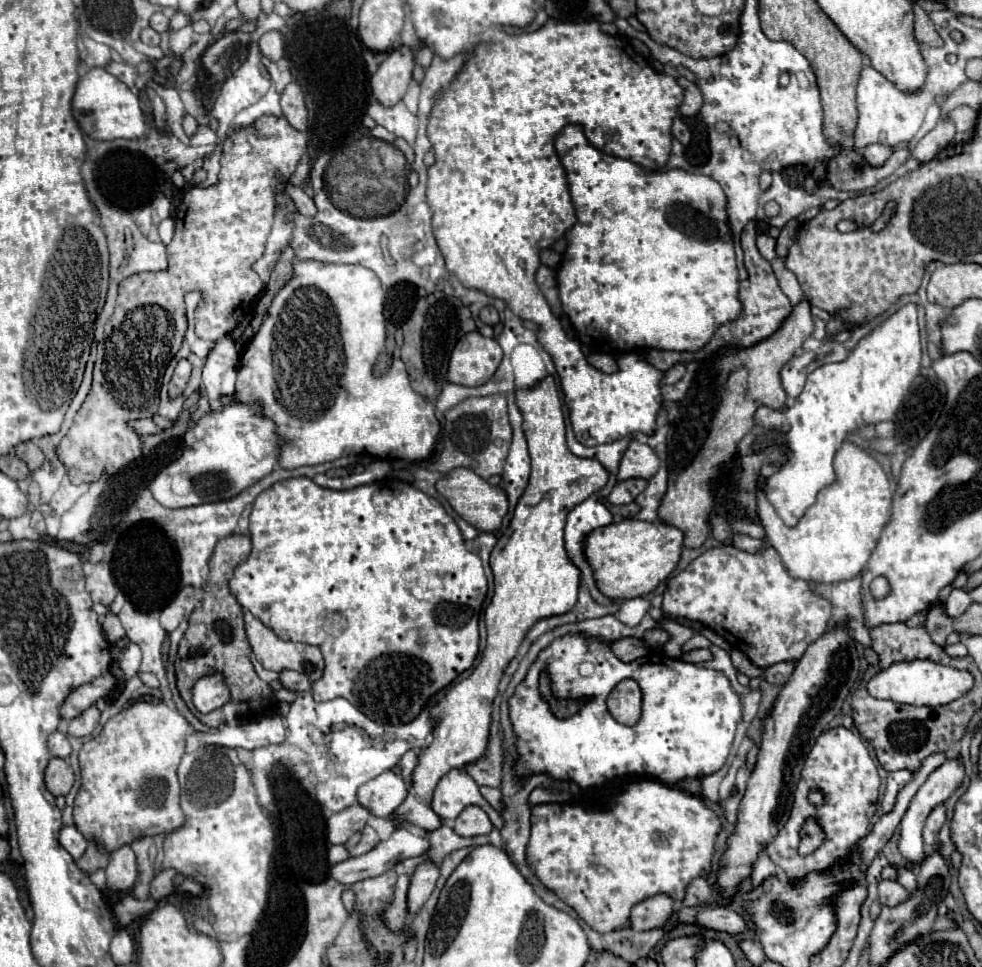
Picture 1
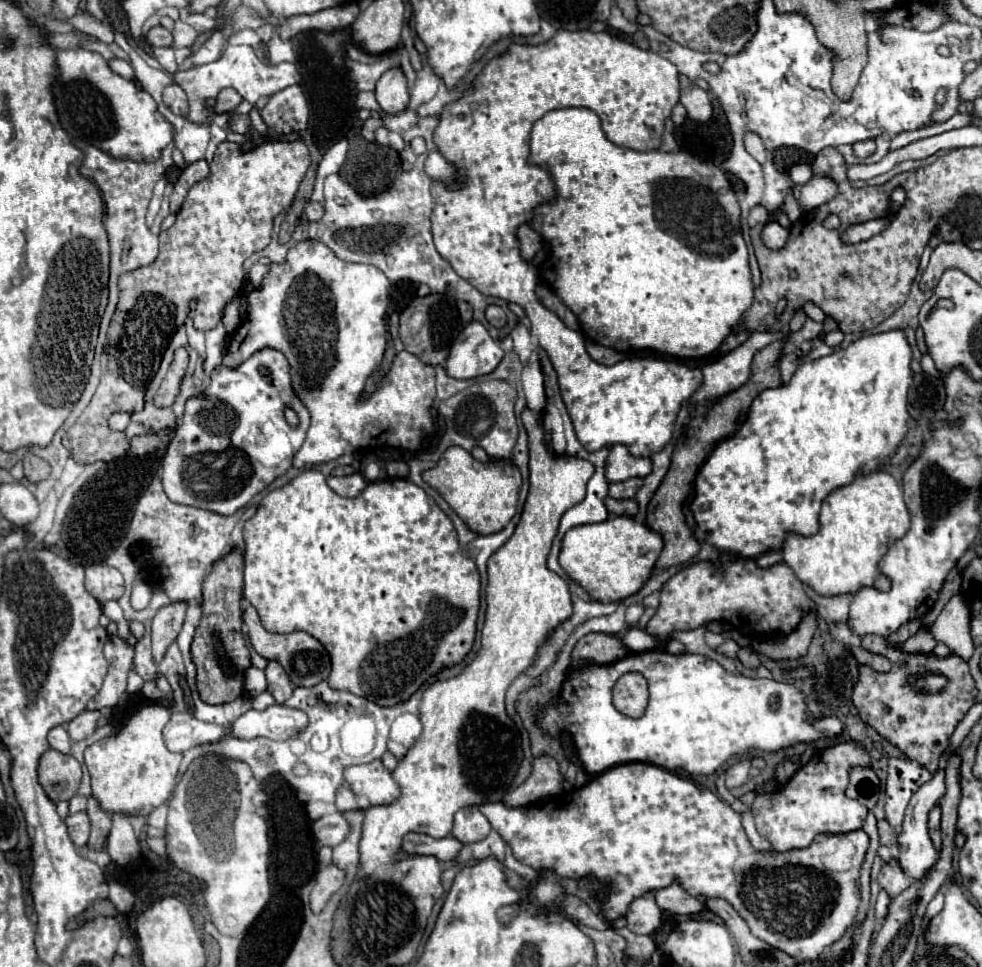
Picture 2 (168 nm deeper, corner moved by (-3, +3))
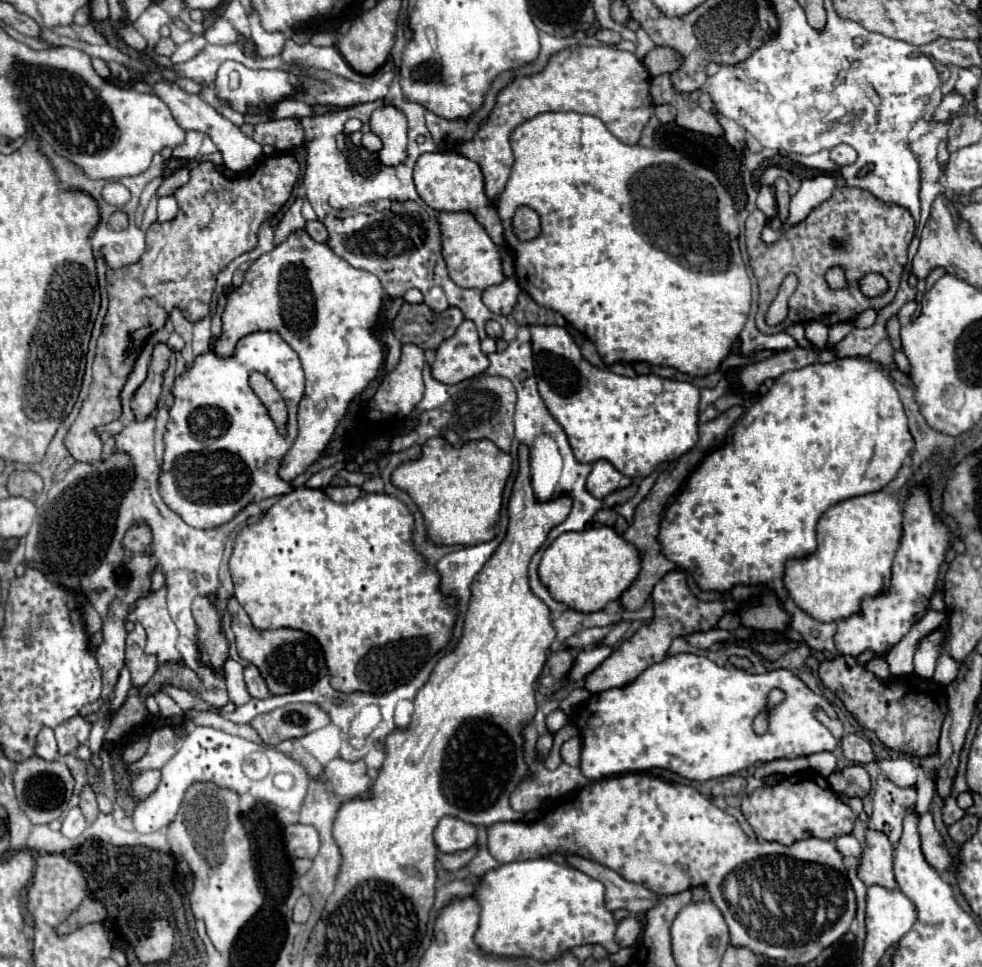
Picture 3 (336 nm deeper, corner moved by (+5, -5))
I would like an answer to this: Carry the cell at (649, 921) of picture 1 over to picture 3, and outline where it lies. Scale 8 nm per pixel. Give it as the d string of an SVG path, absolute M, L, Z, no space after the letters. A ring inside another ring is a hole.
M626 917L618 923L618 929L616 929L616 939L618 939L618 945L620 947L632 947L636 943L636 939L640 937L640 921L636 917Z

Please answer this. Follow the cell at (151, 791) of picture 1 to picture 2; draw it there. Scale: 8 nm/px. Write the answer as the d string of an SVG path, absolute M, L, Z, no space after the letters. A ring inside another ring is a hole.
M144 705L132 713L118 733L92 743L84 751L92 781L92 797L98 799L102 811L110 815L122 811L122 815L148 817L150 811L170 799L182 761L182 753L168 751L162 739L162 729L170 721L170 715L170 709L164 705Z

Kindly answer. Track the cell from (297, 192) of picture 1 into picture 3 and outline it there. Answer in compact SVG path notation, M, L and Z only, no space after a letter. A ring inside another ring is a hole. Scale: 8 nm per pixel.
M308 221L306 223L306 231L310 233L310 237L318 243L326 243L328 241L328 231L320 221Z

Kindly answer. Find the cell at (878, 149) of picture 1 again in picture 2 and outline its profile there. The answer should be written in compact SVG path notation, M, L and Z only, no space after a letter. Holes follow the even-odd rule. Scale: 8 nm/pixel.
M872 139L860 141L860 143L854 143L852 149L854 149L854 153L856 153L858 157L870 157L870 155L876 151L876 143L874 143Z

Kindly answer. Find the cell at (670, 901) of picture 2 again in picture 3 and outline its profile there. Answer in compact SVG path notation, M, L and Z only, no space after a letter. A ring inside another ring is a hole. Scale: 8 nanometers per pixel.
M566 855L566 861L568 861L568 865L576 867L576 869L584 871L586 875L604 883L604 887L606 887L606 907L610 911L628 909L630 913L638 915L638 913L644 913L644 911L648 911L650 907L656 905L656 895L650 889L646 889L640 883L626 881L616 871L612 871L612 869L592 861L592 859L586 859L586 857L580 857L580 855Z

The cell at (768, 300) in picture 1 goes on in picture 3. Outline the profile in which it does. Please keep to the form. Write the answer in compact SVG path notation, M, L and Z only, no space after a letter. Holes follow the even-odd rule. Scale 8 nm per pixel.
M840 187L840 189L834 189L834 193L832 193L832 197L828 201L824 201L820 207L812 209L810 215L804 221L800 221L800 223L792 225L788 231L784 231L778 241L764 243L760 239L762 229L764 229L764 213L756 209L756 211L750 213L750 217L746 221L746 247L748 247L752 271L754 271L756 279L758 279L758 291L760 291L756 325L758 325L758 329L762 333L778 333L778 331L784 331L788 325L792 325L796 321L798 323L820 321L824 325L834 325L834 323L856 319L856 315L862 313L862 311L866 311L868 307L882 309L884 305L888 305L894 299L894 293L898 291L902 267L908 261L906 253L908 253L908 243L914 237L914 219L912 219L912 215L906 209L902 209L898 205L880 203L880 199L876 199L874 195L870 195L870 191L862 191L860 187ZM832 265L838 265L838 267L844 269L848 287L844 287L844 289L830 289L828 287L824 275L826 275L826 271ZM788 273L794 273L798 277L798 289L794 291L794 295L788 301L788 317L786 317L786 321L782 325L768 327L766 321L764 321L766 311L768 311L770 303L774 301L774 297L778 295L780 283L782 283L782 279ZM866 273L880 273L880 275L884 275L884 279L888 281L888 291L882 293L882 295L878 295L878 297L874 297L874 299L864 297L864 293L860 291L860 283L858 281Z

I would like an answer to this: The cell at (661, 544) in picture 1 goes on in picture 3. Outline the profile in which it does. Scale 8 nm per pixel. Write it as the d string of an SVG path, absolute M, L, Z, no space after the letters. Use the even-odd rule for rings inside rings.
M598 525L580 533L562 533L554 539L542 555L538 577L558 603L566 603L574 611L594 613L602 611L606 603L616 601L636 579L638 571L640 559L636 549L612 527Z

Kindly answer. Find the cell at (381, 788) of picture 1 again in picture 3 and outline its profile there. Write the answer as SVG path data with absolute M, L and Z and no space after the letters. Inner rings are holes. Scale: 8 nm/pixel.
M334 757L330 763L326 763L324 777L332 791L340 797L354 799L370 795L372 781L366 775L366 763L362 759L352 763L342 757Z

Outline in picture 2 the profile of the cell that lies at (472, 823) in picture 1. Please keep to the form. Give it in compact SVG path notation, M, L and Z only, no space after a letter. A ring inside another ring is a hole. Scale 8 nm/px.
M462 807L454 815L452 835L462 843L482 841L492 831L490 821L478 811L478 807Z

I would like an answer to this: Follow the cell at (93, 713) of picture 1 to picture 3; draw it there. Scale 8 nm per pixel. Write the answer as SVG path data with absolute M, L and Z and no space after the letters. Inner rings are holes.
M76 715L74 719L68 719L66 723L58 725L54 729L56 733L56 741L58 741L58 751L60 755L66 755L66 753L72 753L76 751L80 745L84 745L88 741L88 735L90 735L90 723Z

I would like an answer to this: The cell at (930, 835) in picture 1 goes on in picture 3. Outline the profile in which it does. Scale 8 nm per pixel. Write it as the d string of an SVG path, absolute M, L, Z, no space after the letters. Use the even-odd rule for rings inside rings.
M924 813L918 817L918 833L922 841L922 853L930 867L934 867L938 873L952 867L952 857L944 845L944 837L934 827L934 819L930 813Z

